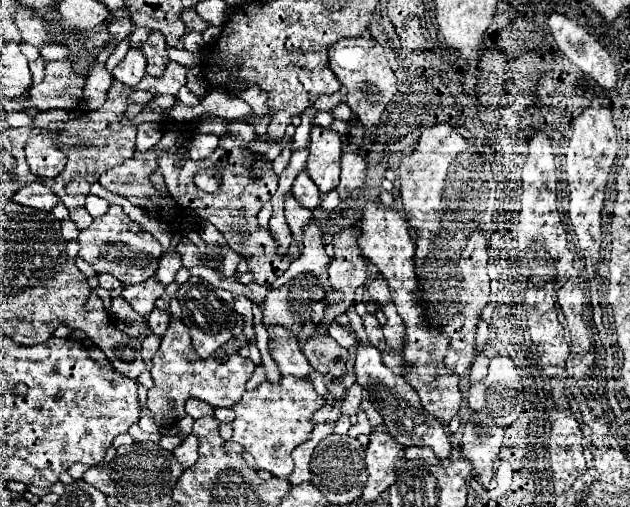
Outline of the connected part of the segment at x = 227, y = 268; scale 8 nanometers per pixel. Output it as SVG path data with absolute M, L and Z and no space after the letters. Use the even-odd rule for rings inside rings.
M222 247L220 251L223 256L222 265L216 270L220 273L220 276L224 276L224 278L230 278L230 276L234 276L235 270L238 264L244 260L244 257L232 249Z

